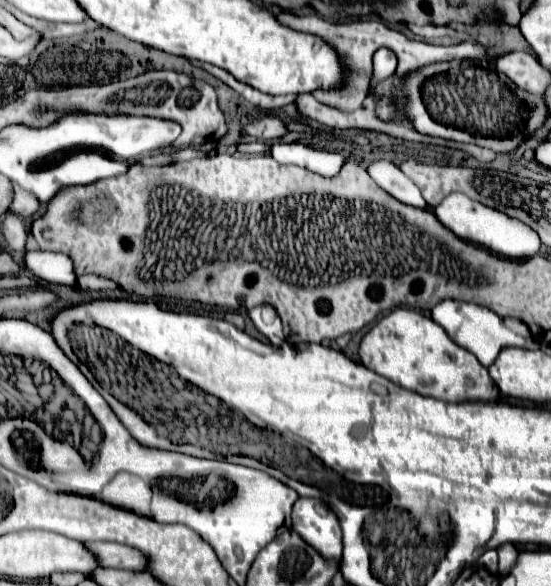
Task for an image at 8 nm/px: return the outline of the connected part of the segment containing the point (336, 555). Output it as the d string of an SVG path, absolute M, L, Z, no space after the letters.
M299 497L293 505L293 529L325 561L341 559L341 527L333 511L321 501Z

